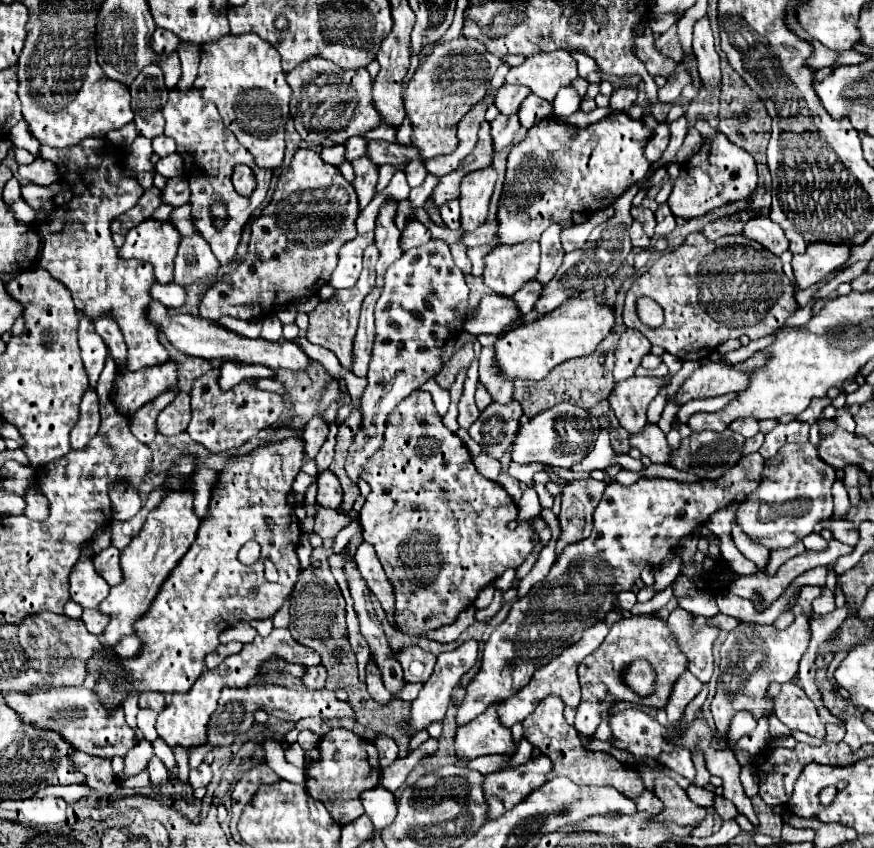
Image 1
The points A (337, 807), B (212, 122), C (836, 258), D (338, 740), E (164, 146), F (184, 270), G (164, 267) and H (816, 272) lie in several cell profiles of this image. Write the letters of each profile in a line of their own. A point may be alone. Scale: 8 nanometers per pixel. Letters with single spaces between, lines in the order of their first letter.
A D
B
C H
E
F
G

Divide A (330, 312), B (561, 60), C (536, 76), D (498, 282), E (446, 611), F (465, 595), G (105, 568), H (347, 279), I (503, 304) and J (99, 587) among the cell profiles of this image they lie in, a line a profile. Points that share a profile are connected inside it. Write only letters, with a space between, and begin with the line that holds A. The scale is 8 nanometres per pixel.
A
B C
D
E F
G
H
I
J

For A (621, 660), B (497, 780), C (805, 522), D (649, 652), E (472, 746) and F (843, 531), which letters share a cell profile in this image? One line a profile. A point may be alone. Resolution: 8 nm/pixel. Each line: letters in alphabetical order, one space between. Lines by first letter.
A D
B
C
E
F

